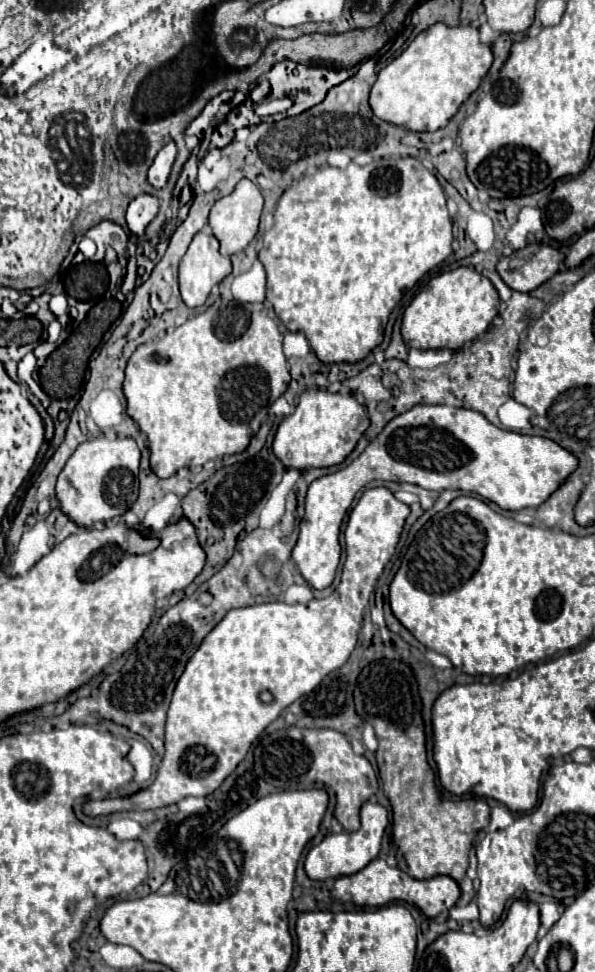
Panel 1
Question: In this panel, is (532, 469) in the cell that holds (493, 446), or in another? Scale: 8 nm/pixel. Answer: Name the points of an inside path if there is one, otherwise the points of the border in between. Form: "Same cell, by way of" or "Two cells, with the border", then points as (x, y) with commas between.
Same cell, by way of (529, 468)

